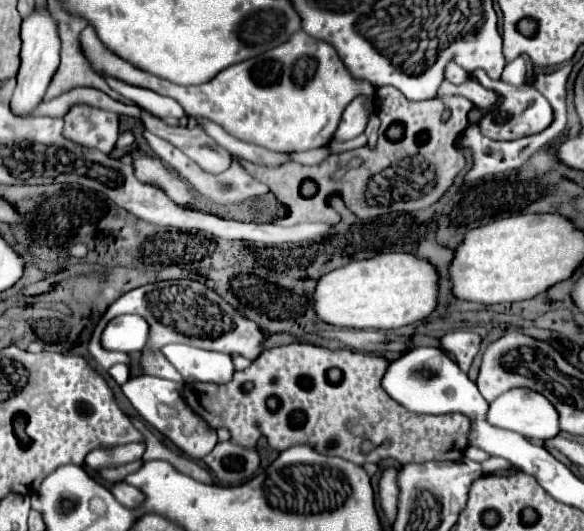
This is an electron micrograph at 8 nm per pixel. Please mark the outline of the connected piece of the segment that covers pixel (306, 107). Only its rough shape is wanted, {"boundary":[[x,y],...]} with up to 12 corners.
{"boundary":[[92,28],[94,72],[174,98],[274,152],[328,146],[374,96],[324,40],[292,40],[178,86],[134,68]]}

